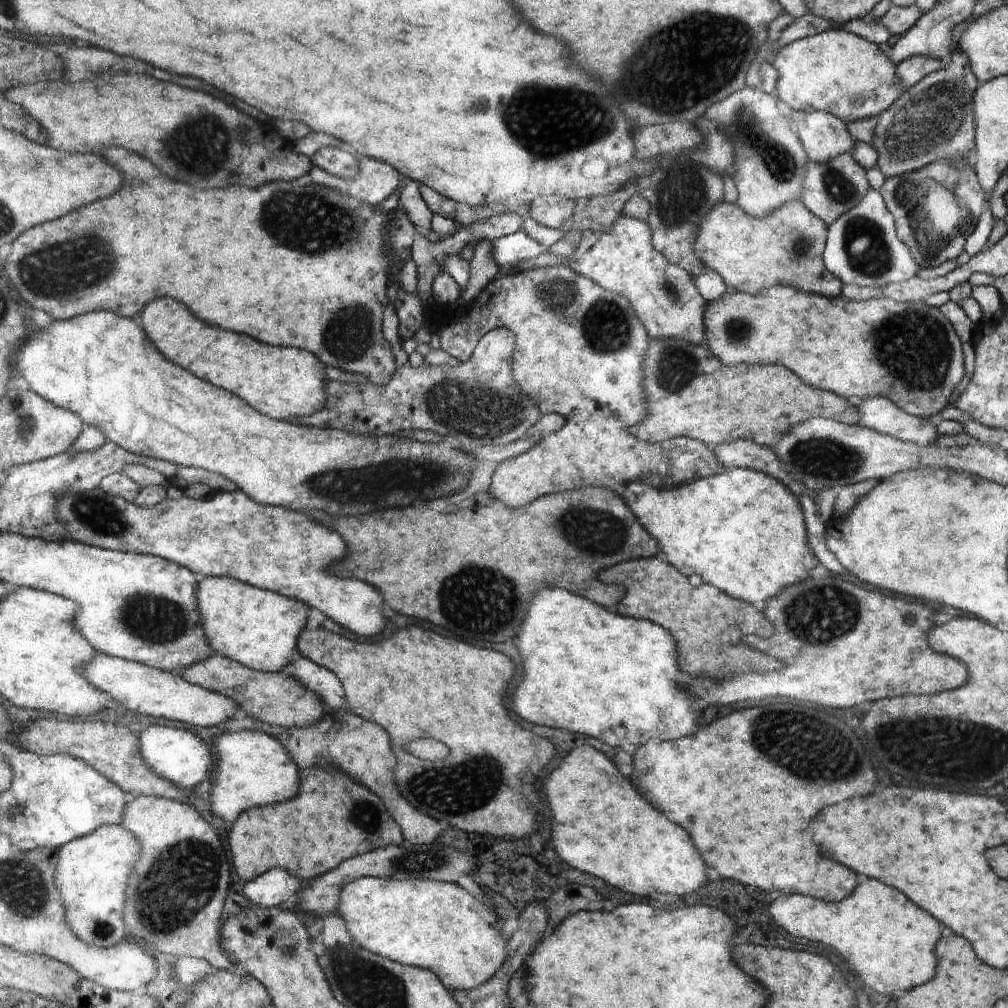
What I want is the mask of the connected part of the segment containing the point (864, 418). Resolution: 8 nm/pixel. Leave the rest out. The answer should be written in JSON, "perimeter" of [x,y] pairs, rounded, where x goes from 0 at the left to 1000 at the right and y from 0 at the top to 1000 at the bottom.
{"perimeter":[[[881,394],[850,398],[854,414],[852,421],[908,441],[927,441],[933,433],[928,419],[897,409]]]}

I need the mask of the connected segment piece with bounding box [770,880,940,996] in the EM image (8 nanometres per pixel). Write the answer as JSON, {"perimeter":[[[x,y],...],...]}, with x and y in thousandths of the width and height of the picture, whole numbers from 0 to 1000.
{"perimeter":[[[873,873],[853,875],[853,881],[849,881],[849,885],[841,893],[833,895],[814,894],[794,887],[774,889],[766,895],[764,907],[786,929],[800,931],[804,935],[815,935],[823,940],[829,940],[835,946],[835,950],[839,950],[847,958],[851,968],[873,986],[887,988],[887,984],[909,980],[913,976],[919,976],[927,968],[927,938],[933,933],[933,917],[919,903],[907,899],[895,885]]]}

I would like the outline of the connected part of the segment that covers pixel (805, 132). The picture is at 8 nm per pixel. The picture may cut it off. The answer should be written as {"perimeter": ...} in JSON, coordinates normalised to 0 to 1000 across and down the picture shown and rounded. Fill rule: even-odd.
{"perimeter":[[[782,110],[793,132],[801,155],[807,162],[819,163],[837,152],[844,152],[851,140],[841,131],[840,121],[817,110]]]}

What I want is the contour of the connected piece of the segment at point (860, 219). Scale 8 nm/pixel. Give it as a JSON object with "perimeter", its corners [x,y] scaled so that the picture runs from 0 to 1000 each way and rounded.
{"perimeter":[[[865,187],[843,209],[833,213],[822,224],[816,261],[837,283],[876,285],[912,275],[914,264],[905,254],[901,243],[892,237],[886,212],[879,206],[873,189]]]}

